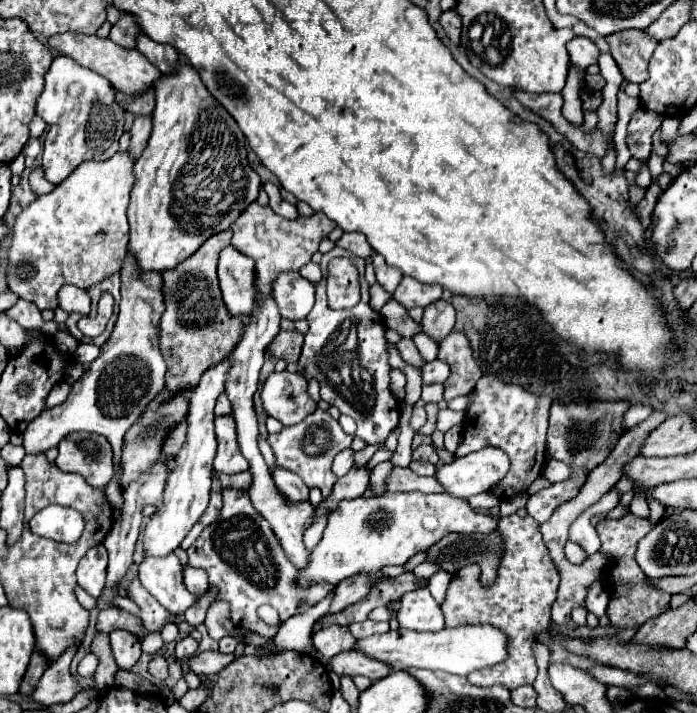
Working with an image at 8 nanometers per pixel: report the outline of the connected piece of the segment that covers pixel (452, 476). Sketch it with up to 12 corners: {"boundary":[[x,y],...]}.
{"boundary":[[485,447],[441,465],[435,479],[453,497],[489,491],[509,457]]}

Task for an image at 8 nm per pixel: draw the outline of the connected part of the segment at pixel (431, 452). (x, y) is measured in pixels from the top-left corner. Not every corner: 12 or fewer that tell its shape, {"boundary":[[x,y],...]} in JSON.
{"boundary":[[421,445],[413,451],[415,461],[439,463],[433,445]]}

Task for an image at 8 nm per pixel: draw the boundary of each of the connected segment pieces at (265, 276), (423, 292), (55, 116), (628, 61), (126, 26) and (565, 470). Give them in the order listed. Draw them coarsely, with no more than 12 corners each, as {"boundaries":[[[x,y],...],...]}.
{"boundaries":[[[255,201],[231,245],[255,261],[259,289],[311,261],[335,223],[289,221]],[[405,275],[393,297],[405,309],[441,299],[439,285]],[[57,55],[35,111],[59,185],[117,153],[125,109],[105,77]],[[643,31],[607,37],[621,75],[643,83],[657,41]],[[133,15],[123,17],[111,27],[113,43],[135,49],[139,29]],[[549,459],[543,477],[551,483],[565,481],[569,465]]]}

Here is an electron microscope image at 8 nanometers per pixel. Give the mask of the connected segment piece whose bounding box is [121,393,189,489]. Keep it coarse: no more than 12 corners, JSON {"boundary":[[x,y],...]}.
{"boundary":[[183,393],[149,409],[123,441],[121,487],[159,459],[165,433],[185,421]]}

